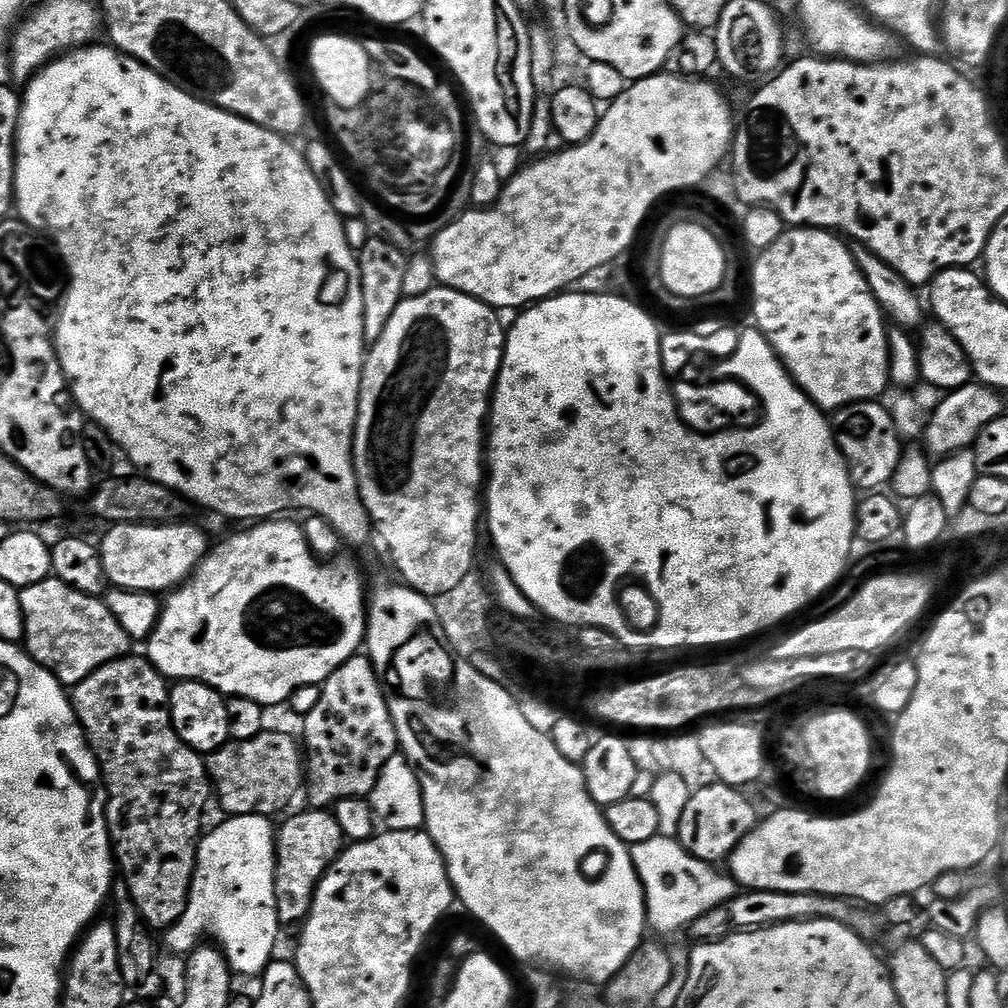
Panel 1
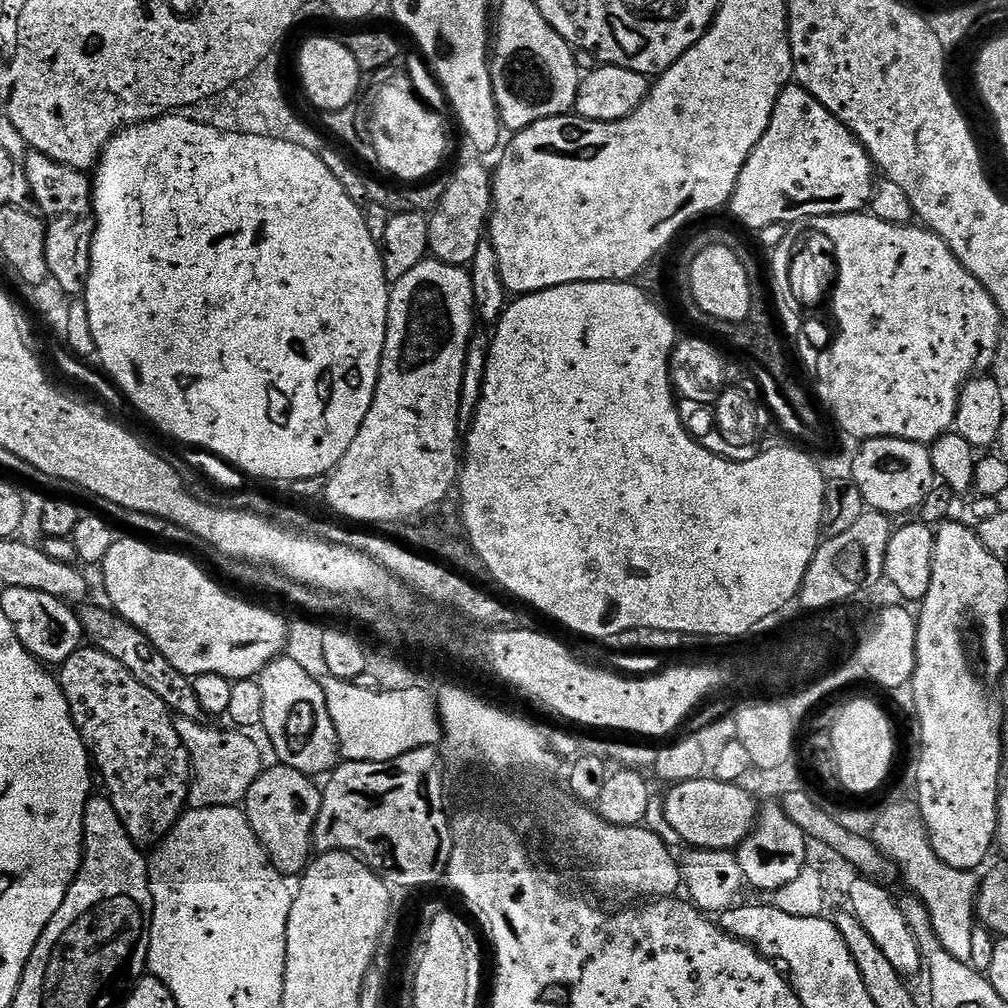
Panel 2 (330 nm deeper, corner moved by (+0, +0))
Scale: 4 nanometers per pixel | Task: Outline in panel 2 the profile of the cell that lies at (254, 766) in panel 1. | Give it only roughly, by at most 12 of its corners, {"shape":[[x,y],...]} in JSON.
{"shape":[[175,717],[187,807],[243,805],[266,767],[244,730]]}

